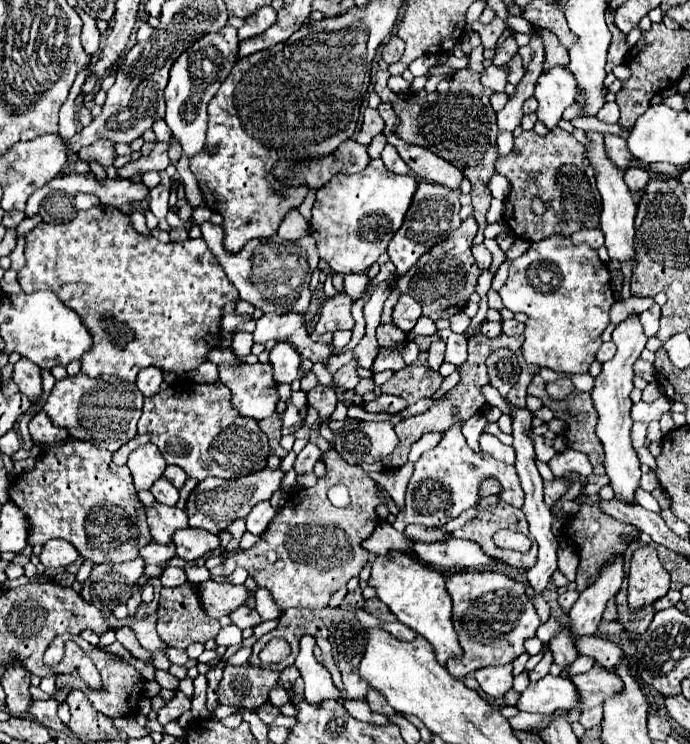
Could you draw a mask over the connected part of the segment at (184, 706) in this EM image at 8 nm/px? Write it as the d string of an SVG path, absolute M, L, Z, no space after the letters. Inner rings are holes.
M176 691L176 695L158 711L158 721L160 725L166 725L168 721L176 721L188 709L190 709L190 699L182 691Z

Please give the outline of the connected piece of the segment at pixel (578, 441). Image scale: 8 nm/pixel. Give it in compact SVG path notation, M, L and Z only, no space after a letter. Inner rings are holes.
M534 375L530 385L528 385L528 393L532 393L534 397L542 399L542 403L552 409L554 413L562 413L564 417L558 417L566 423L566 439L568 439L568 447L570 449L576 449L576 451L582 451L582 453L588 453L592 465L594 465L594 473L596 475L604 475L604 449L600 445L600 439L596 437L594 433L594 427L596 427L596 411L594 411L594 405L592 405L592 399L590 399L590 393L582 393L582 391L574 391L572 397L568 395L566 399L552 399L548 393L546 393L546 383L540 375Z

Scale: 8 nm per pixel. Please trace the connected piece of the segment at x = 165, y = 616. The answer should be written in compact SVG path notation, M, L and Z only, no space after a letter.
M186 581L182 587L174 589L162 589L160 601L158 601L158 637L168 645L176 649L186 649L190 643L206 643L210 639L216 639L220 631L220 623L208 615L204 615L204 609L200 609L200 599L196 597L196 589L192 589L194 583Z

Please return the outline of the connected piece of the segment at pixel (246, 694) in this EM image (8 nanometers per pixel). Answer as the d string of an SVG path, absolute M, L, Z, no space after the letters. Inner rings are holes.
M250 663L238 667L228 665L218 685L218 701L238 709L258 709L268 701L268 691L278 683L278 679L280 671L268 671Z

